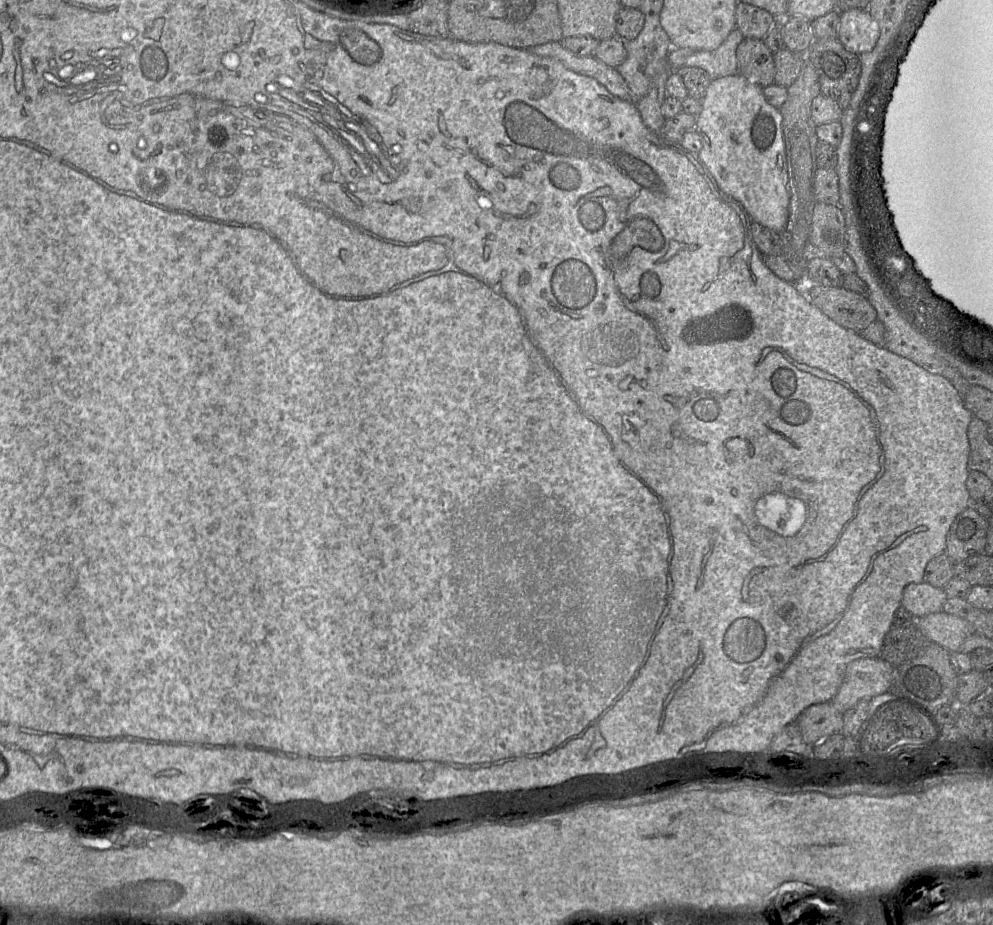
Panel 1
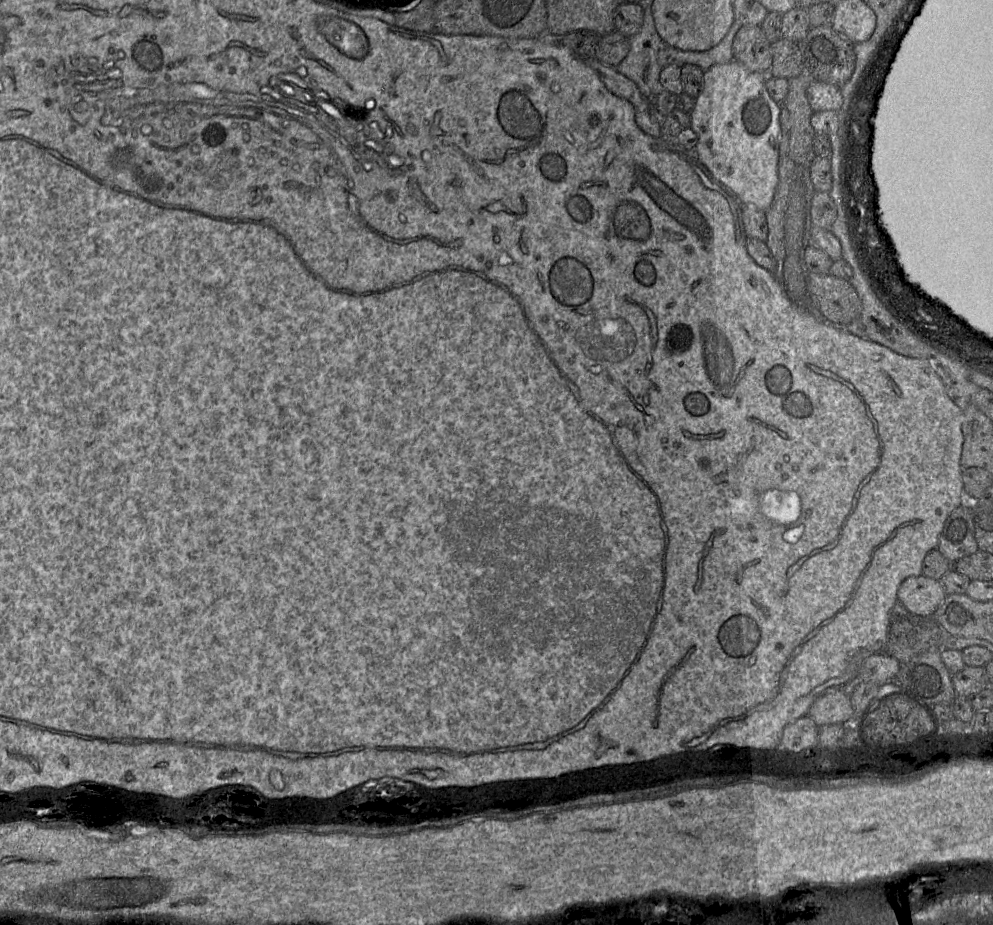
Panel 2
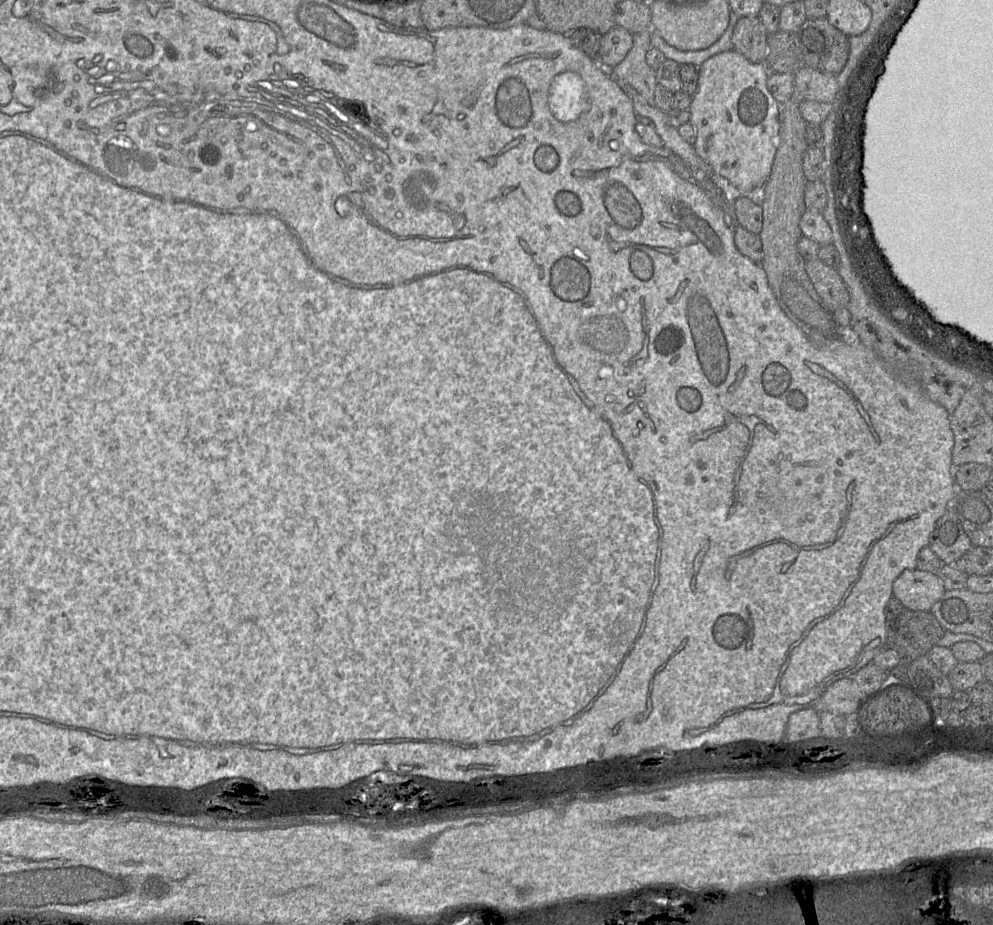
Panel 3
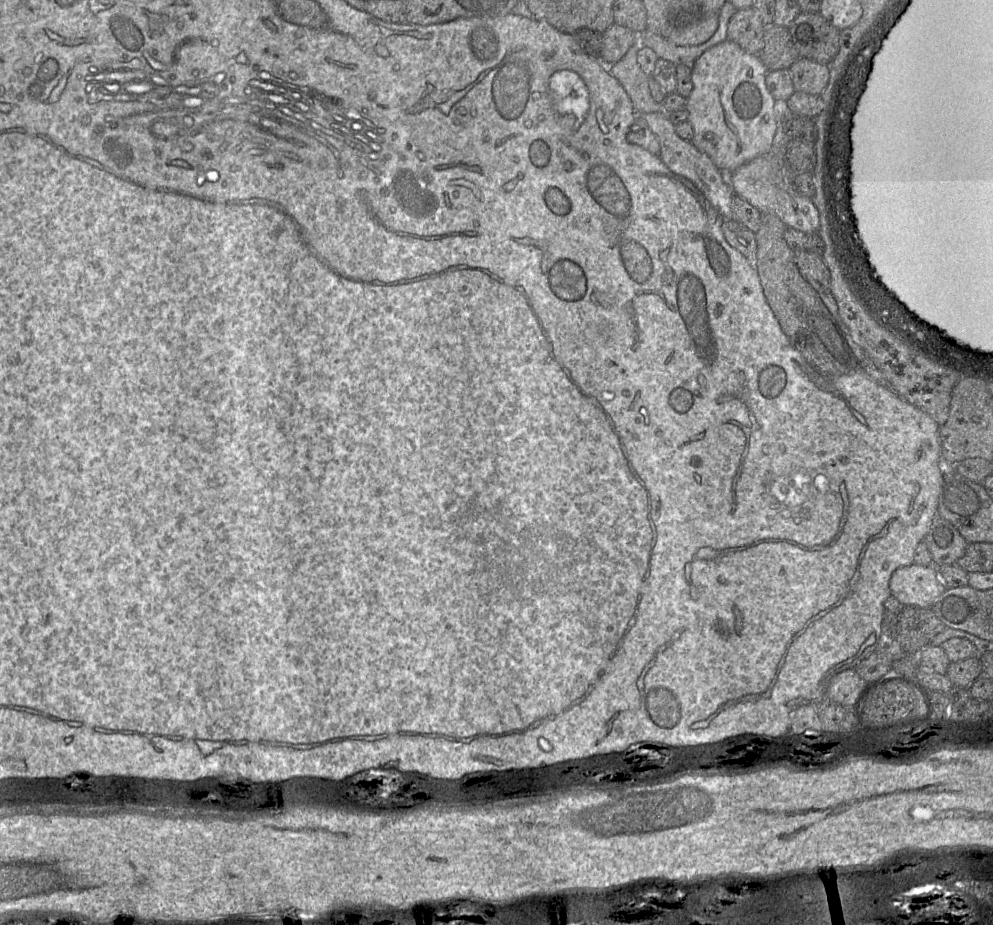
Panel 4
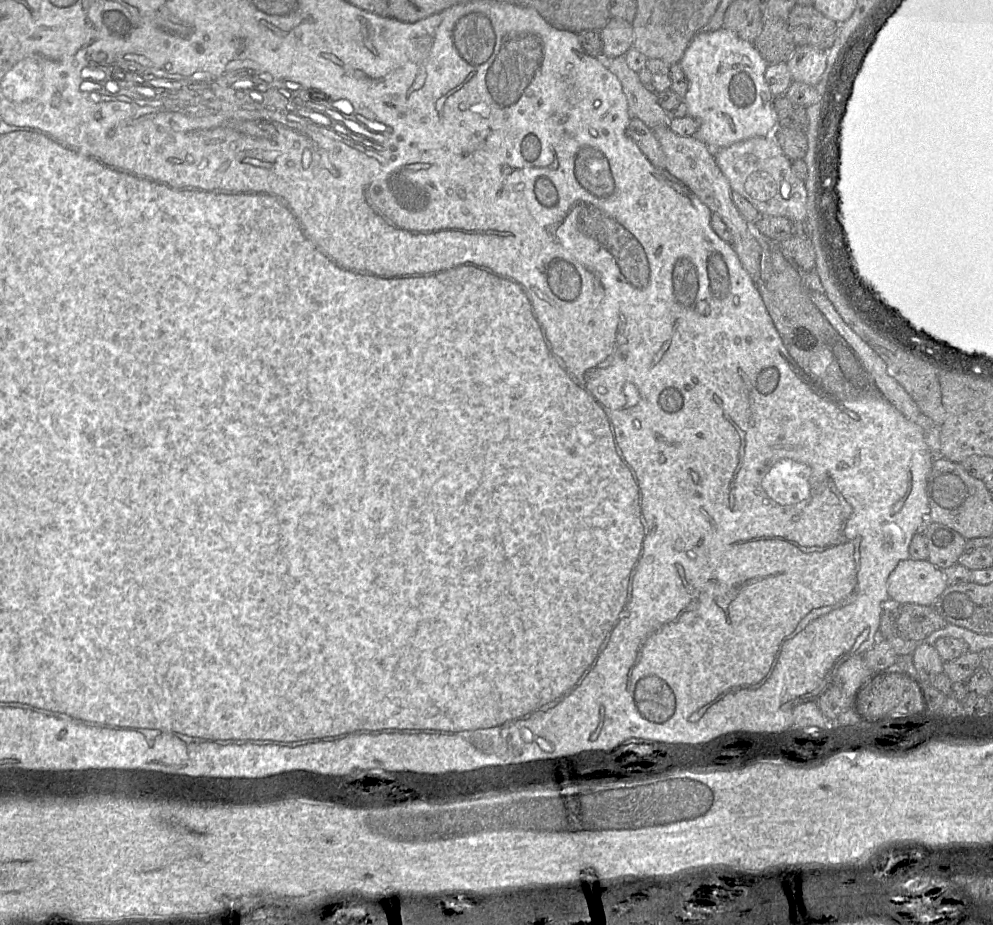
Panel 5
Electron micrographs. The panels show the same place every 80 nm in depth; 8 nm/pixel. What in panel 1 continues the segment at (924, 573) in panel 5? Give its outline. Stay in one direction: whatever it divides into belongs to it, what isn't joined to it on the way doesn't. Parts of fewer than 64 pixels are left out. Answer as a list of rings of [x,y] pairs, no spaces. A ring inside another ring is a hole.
[[[926,582],[910,583],[903,590],[901,605],[914,617],[920,618],[942,611],[947,598],[943,588],[936,588]]]

